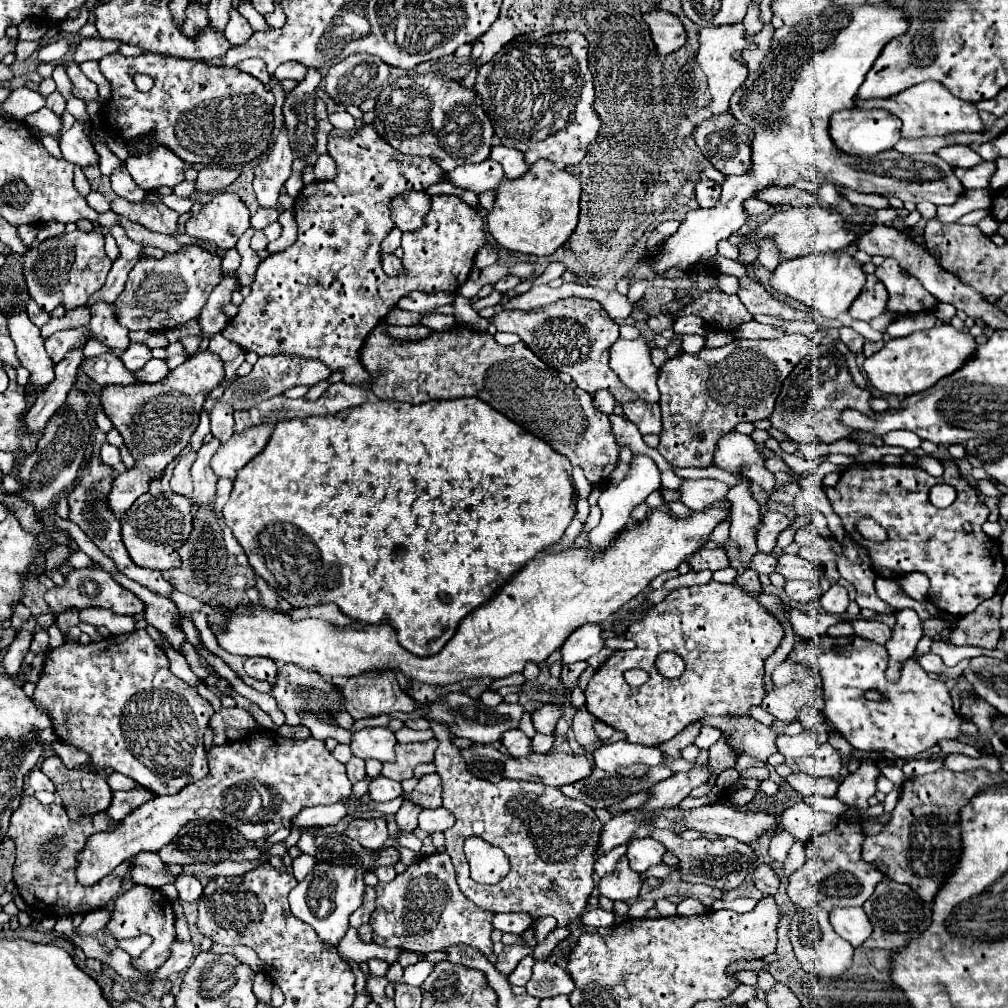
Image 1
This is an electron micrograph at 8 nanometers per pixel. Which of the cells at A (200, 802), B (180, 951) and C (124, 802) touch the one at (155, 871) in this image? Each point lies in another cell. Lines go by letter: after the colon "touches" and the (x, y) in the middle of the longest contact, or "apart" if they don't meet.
A: touches (146, 851)
B: apart
C: apart

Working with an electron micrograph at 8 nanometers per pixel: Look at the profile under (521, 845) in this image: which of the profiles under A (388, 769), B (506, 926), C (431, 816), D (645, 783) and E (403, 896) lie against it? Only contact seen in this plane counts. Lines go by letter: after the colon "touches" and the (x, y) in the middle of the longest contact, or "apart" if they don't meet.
A: touches (436, 748)
B: touches (516, 911)
C: touches (452, 814)
D: touches (576, 799)
E: touches (461, 890)

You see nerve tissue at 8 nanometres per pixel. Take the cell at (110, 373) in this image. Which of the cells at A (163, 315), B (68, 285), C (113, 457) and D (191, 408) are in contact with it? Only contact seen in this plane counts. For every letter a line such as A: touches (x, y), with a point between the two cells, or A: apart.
A: apart
B: apart
C: apart
D: touches (119, 384)

